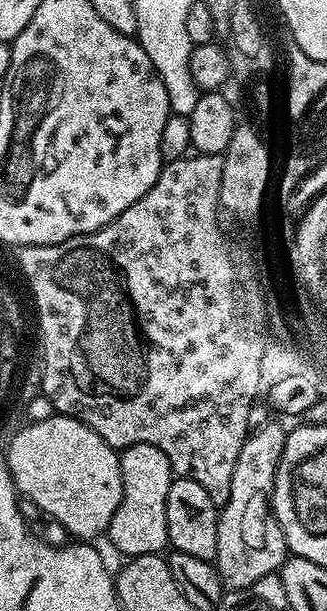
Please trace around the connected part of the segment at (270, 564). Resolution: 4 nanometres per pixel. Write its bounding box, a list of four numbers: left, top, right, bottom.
[214,422,288,590]

